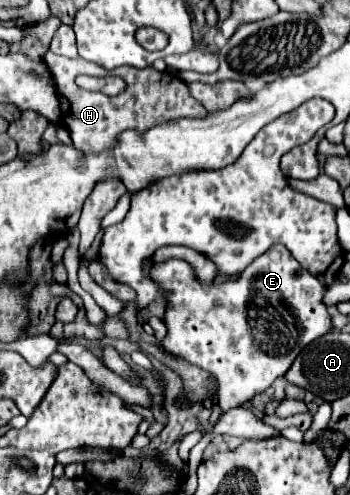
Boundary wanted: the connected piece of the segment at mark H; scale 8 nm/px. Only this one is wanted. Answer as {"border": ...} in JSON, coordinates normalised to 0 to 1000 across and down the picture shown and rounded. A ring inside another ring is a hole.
{"border":[[[131,107],[126,127],[154,147],[160,168],[160,192],[171,200],[171,224],[177,224],[177,248],[194,257],[200,277],[211,285],[211,297],[240,309],[274,309],[297,305],[297,297],[320,297],[314,289],[331,285],[331,273],[343,265],[360,265],[366,257],[389,257],[389,265],[411,265],[411,257],[440,257],[446,248],[480,248],[480,240],[520,240],[549,236],[566,240],[571,232],[594,232],[583,212],[560,208],[549,200],[549,188],[537,184],[537,172],[514,164],[509,152],[469,143],[451,147],[440,135],[423,139],[383,139],[383,135],[337,135],[320,143],[291,139],[274,127],[251,127],[229,115],[194,119],[154,107]],[[223,152],[263,152],[263,156],[303,156],[303,152],[337,152],[360,164],[360,184],[309,196],[291,188],[263,188],[246,180],[229,180],[217,172]]]}

